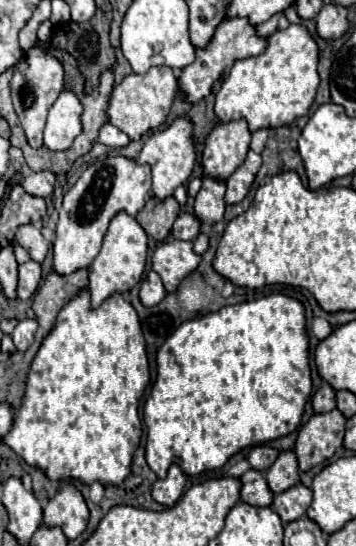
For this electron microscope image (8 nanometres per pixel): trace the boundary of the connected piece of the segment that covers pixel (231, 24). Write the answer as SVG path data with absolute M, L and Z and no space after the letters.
M245 17L225 19L219 25L219 29L215 31L209 47L207 49L197 49L195 61L191 65L187 65L181 73L181 89L187 93L187 101L197 103L203 97L207 97L213 83L223 75L223 71L229 65L233 65L237 59L247 59L247 57L261 55L265 51L265 47L267 47L267 37L259 37L257 29L249 23L249 19L245 19Z

